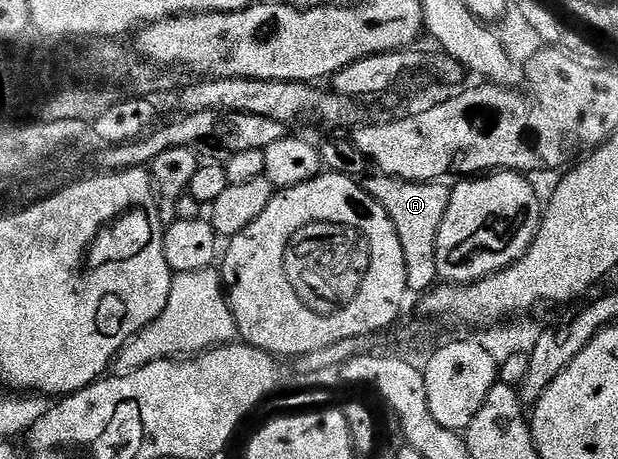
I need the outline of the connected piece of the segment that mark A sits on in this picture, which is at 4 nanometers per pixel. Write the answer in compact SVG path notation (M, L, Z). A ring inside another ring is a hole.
M373 175L364 181L366 194L392 219L396 235L400 235L400 247L404 247L406 288L411 294L425 295L435 288L439 280L436 271L436 239L440 235L440 223L444 223L444 211L448 211L451 186L438 181L405 181L399 177Z

